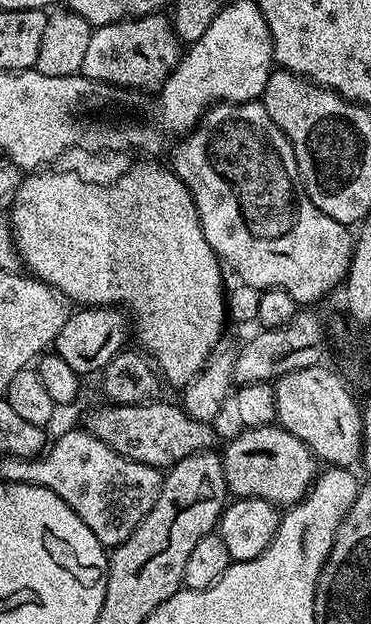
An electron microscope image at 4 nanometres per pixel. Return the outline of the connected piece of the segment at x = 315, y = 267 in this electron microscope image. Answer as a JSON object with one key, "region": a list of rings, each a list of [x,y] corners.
{"region":[[[263,101],[222,102],[213,106],[197,122],[195,130],[187,135],[186,141],[188,143],[184,146],[184,155],[170,162],[171,169],[182,179],[186,184],[186,188],[192,194],[196,211],[200,217],[200,227],[210,244],[210,248],[215,252],[221,263],[226,264],[227,269],[229,266],[240,277],[237,279],[243,285],[253,286],[255,290],[261,292],[266,290],[285,290],[290,292],[290,296],[294,296],[294,300],[298,304],[316,304],[312,302],[326,297],[336,285],[339,287],[347,279],[348,270],[352,266],[353,231],[349,227],[343,226],[338,220],[326,216],[326,212],[319,210],[310,200],[310,196],[304,191],[304,181],[300,178],[300,169],[298,168],[298,160],[294,156],[294,148],[290,144],[290,140],[282,132],[282,128],[278,128],[278,124],[274,124],[270,112],[266,112]]]}

